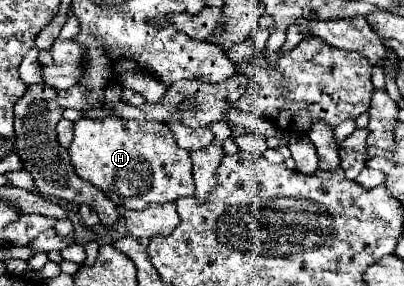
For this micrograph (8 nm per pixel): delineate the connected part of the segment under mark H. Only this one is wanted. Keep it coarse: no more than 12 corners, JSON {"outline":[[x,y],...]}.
{"outline":[[75,121],[71,163],[119,209],[195,193],[159,121]]}

